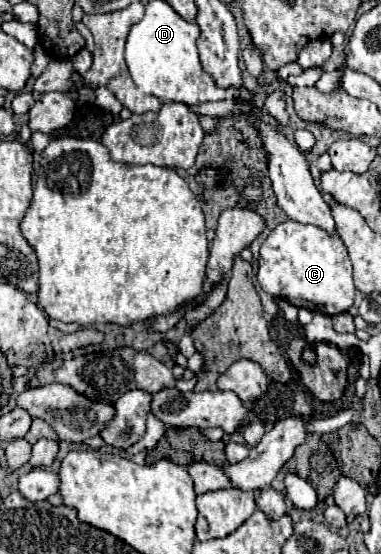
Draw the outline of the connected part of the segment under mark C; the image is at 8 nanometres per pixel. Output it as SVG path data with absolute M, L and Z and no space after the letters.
M298 221L280 223L262 243L258 265L258 283L272 297L324 315L338 315L354 305L352 263L344 241L334 231L328 233L316 225Z

